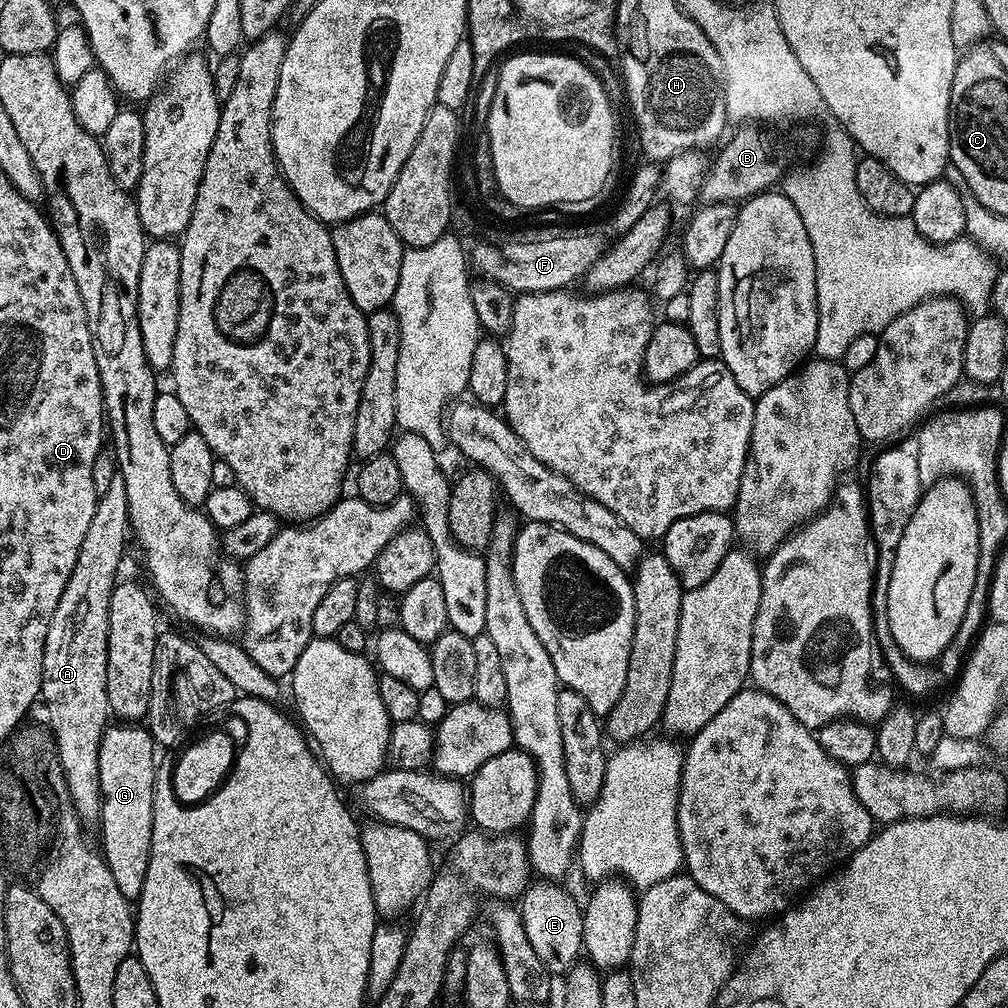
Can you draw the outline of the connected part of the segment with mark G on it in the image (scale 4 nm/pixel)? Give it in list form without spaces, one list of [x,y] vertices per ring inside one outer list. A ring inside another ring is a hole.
[[[116,722],[108,726],[101,735],[101,744],[98,746],[98,786],[100,787],[100,811],[98,822],[100,822],[100,844],[102,855],[106,866],[110,870],[110,874],[114,876],[114,883],[118,886],[118,890],[122,892],[125,899],[129,902],[136,902],[140,899],[140,891],[142,890],[142,882],[146,882],[146,866],[150,862],[150,842],[152,841],[152,799],[154,798],[154,778],[156,777],[156,765],[158,757],[156,757],[157,749],[154,747],[152,733],[147,727],[141,726],[136,722]]]

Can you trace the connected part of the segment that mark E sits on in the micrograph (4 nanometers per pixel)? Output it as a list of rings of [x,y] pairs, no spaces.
[[[532,882],[518,900],[518,909],[526,935],[538,958],[552,974],[567,974],[573,964],[581,959],[582,922],[584,914],[581,901],[576,901],[566,889],[556,882]]]

